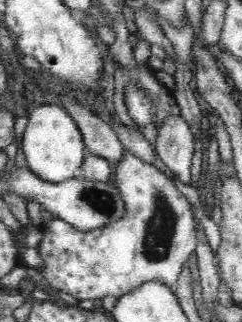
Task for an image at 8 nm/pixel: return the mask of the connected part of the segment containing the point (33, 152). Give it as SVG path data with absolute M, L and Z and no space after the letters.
M43 104L30 113L28 124L23 132L21 151L25 154L31 172L41 180L57 184L75 178L75 171L83 165L85 147L76 121L65 108L54 104Z

